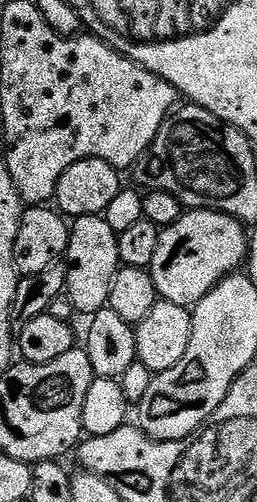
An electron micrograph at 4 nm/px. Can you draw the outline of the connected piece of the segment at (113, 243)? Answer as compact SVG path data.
M84 215L73 219L69 229L69 244L63 260L65 269L65 294L68 295L74 312L78 316L92 317L109 306L111 285L121 267L118 232L107 225L99 215Z

